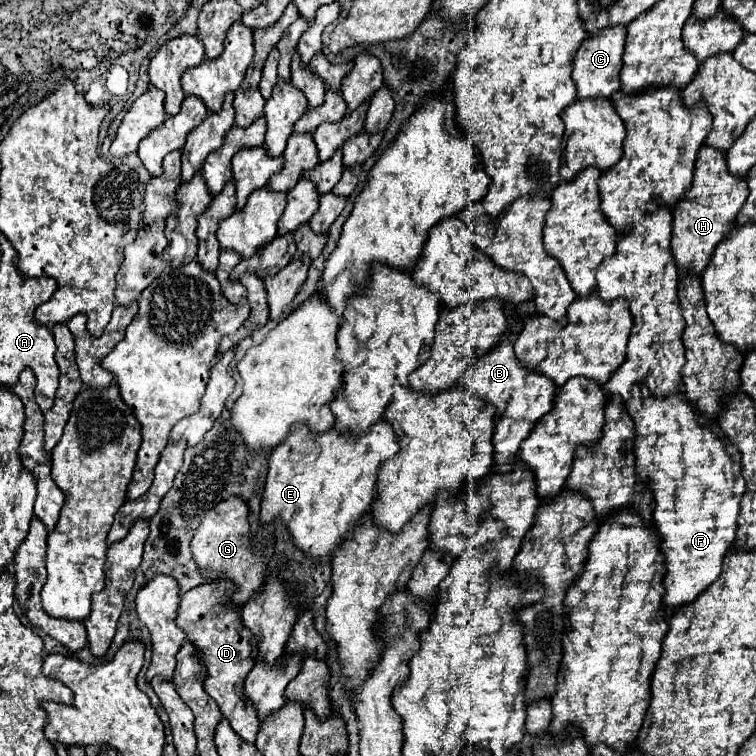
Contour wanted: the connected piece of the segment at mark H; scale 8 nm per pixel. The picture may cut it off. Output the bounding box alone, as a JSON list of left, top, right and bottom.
[671,144,749,274]

